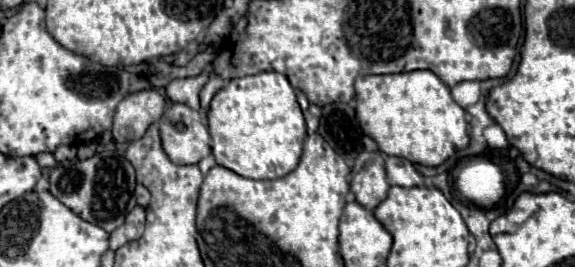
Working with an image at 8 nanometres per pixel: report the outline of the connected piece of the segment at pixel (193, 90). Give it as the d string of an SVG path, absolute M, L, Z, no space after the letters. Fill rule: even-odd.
M202 72L200 76L194 76L194 78L172 80L166 86L168 100L172 100L172 102L184 102L184 104L192 106L194 110L198 110L201 107L198 94L200 94L202 86L208 82L208 76L210 76L210 72Z

